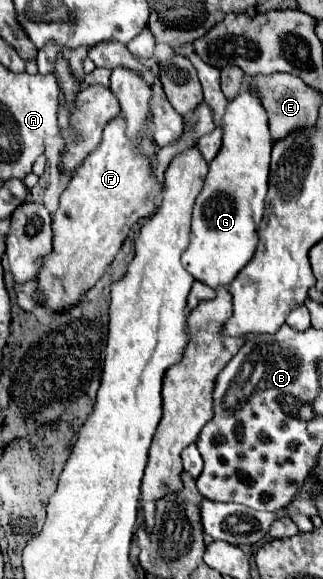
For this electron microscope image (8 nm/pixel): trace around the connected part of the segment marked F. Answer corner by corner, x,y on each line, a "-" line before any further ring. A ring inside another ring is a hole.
116,116
114,120
110,120
110,124
106,124
100,146
94,152
90,152
84,158
84,162
76,168
74,178
60,196
60,208
52,216
54,250
50,256
46,256
38,274
38,288
44,292
46,306
58,310
60,306
74,304
88,288
92,288
122,248
130,228
138,220
148,218
156,212
156,202
160,194
162,184
158,182
152,170
152,158
142,156
142,152
138,152
138,144
126,136
126,120
122,120
122,116

